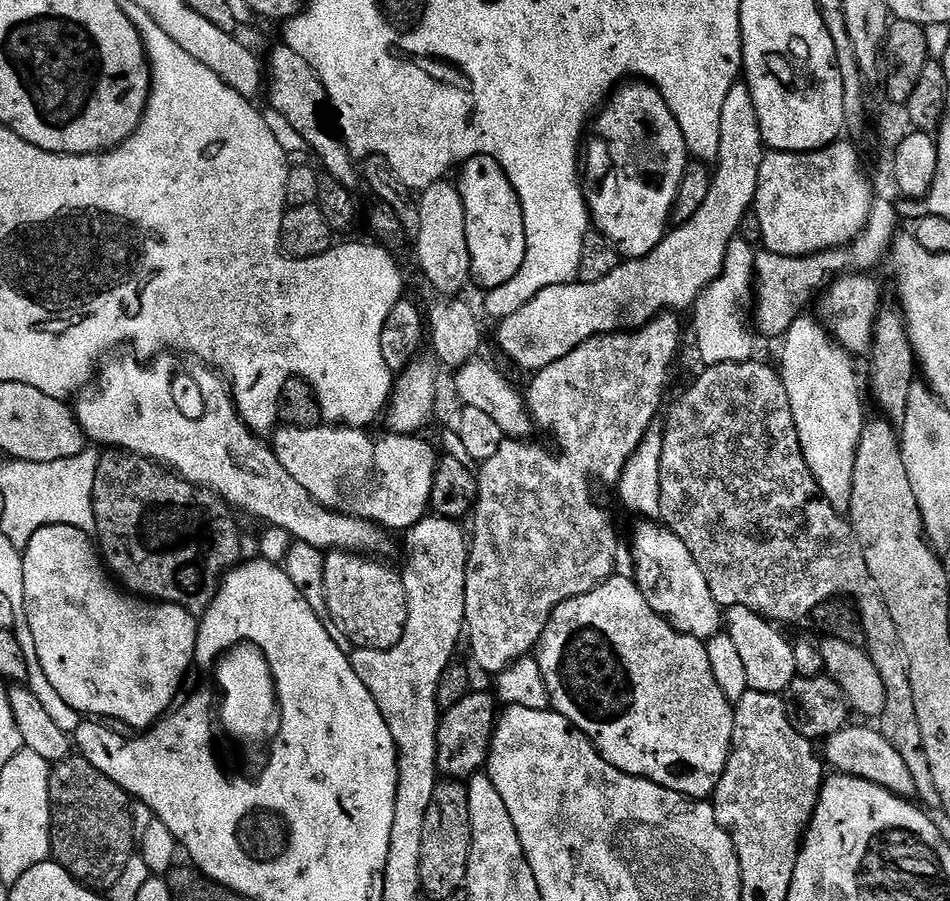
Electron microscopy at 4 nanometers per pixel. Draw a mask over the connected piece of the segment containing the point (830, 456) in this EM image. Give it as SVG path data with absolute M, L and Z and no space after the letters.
M807 314L797 316L796 321L790 326L788 335L783 337L782 340L782 344L784 344L784 368L782 367L782 375L784 377L784 385L788 387L788 401L792 404L792 417L796 419L796 428L800 431L800 449L804 451L804 456L808 460L808 468L816 475L821 493L832 494L828 492L846 492L848 494L854 488L852 478L854 474L854 462L856 461L856 451L860 445L860 439L864 433L866 415L864 416L864 404L860 401L860 380L856 377L856 364L852 361L855 360L853 353L844 348L829 329L828 332L814 317L807 316Z

